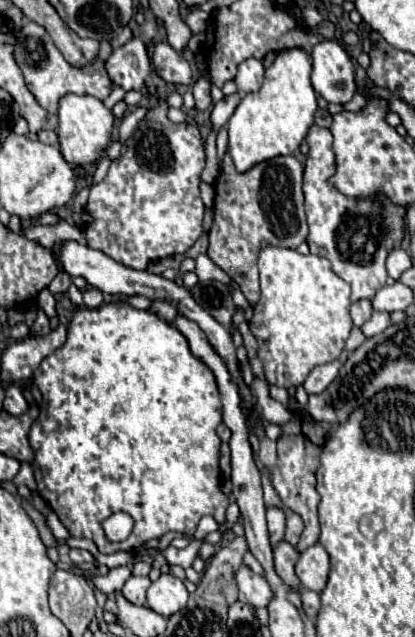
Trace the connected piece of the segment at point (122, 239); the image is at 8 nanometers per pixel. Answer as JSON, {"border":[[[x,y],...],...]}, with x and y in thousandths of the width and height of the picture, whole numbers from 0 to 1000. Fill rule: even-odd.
{"border":[[[386,162],[357,174],[318,215],[304,218],[294,243],[270,253],[255,278],[217,294],[207,319],[207,334],[227,341],[227,350],[202,359],[212,388],[251,394],[275,410],[318,422],[352,422],[361,410],[443,400],[487,369],[492,319],[482,312],[482,272],[496,256],[492,224],[472,196],[414,193],[400,184],[400,171],[405,165]]]}

